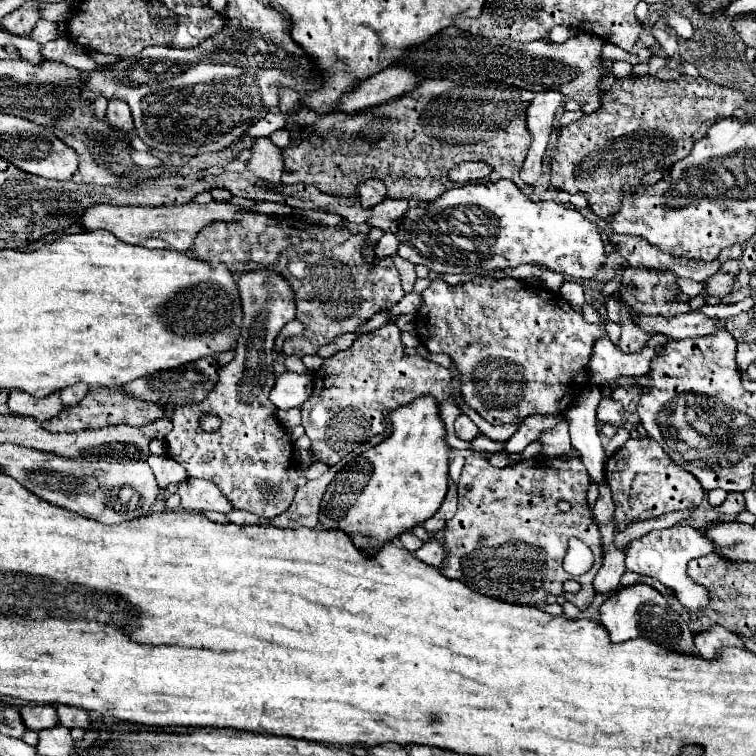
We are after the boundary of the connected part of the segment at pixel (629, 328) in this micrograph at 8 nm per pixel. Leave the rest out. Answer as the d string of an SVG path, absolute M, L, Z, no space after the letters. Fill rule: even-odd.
M621 322L623 334L619 340L619 350L621 352L639 352L649 338L645 338L645 334L641 334L641 330L637 330L637 326L633 326L633 322Z

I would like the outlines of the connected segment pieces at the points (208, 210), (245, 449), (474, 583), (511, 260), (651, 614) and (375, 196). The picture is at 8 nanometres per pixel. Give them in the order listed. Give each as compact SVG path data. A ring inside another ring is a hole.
M211 202L211 204L181 204L181 206L111 206L111 204L97 204L91 206L81 222L87 230L109 230L119 240L129 244L143 244L147 238L163 238L171 244L177 252L187 252L193 246L195 236L213 222L235 222L237 214L243 208L229 204L229 202Z
M255 270L249 274L241 274L237 286L243 306L243 324L241 334L237 338L235 358L219 370L219 382L203 402L191 406L177 406L173 410L173 430L165 436L165 444L167 454L187 470L187 476L211 480L237 510L247 510L263 520L271 520L289 508L297 492L297 486L287 476L287 470L295 462L295 446L285 426L281 426L281 422L277 420L277 408L269 402L269 390L275 382L273 340L287 322L295 320L293 290L289 290L289 282L285 282L285 278L273 274L271 270ZM203 416L217 416L221 420L221 426L215 432L205 432L201 428Z
M471 452L465 458L465 466L459 478L459 508L457 514L447 522L445 526L445 542L451 550L451 554L443 560L441 574L447 578L455 578L469 586L471 590L493 596L505 602L513 604L529 604L529 606L541 606L549 594L559 596L563 594L565 600L573 602L579 610L587 610L591 604L595 590L593 590L593 578L597 570L601 568L603 550L601 550L601 534L599 526L587 506L587 486L591 478L579 458L529 458L519 460L507 468L493 468L485 456ZM557 500L571 502L569 512L559 512L555 508ZM579 538L585 542L593 554L595 554L595 566L585 576L565 576L563 570L563 558L567 552L567 540ZM567 580L577 580L581 584L581 590L577 594L563 592L563 584Z
M497 180L491 184L467 184L461 188L445 190L437 200L429 202L427 208L415 206L409 208L397 228L401 258L407 258L413 264L423 264L433 272L451 272L451 274L473 274L485 276L493 270L517 268L519 264L537 264L547 270L559 272L573 280L593 280L597 270L605 266L607 254L601 240L597 224L589 222L575 208L567 208L559 202L531 202L513 180Z
M631 584L631 586L625 586L625 588L613 592L601 604L599 618L601 618L601 624L607 628L607 632L611 634L613 642L625 642L625 640L631 640L631 638L637 638L637 636L645 636L651 642L665 646L667 650L695 654L693 632L683 622L681 614L675 612L667 604L667 600L649 584Z
M365 180L361 184L357 184L357 196L359 196L359 202L361 206L369 208L369 206L375 206L377 202L383 202L385 200L385 186L381 180Z

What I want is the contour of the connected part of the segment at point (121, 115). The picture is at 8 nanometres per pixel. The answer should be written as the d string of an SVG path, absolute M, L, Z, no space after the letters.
M109 100L107 120L109 120L111 126L117 126L119 130L125 130L125 132L133 130L131 110L129 110L129 106L123 100Z

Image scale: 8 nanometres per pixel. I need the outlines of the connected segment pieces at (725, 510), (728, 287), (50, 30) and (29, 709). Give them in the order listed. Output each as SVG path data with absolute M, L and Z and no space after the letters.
M729 492L727 496L727 502L723 502L721 506L715 508L719 514L739 514L745 510L745 502L743 502L743 494L737 494L737 492Z
M737 260L723 262L721 270L717 274L713 274L713 278L709 278L703 296L715 296L715 298L723 300L725 296L729 296L735 290L733 284L735 284L735 278L739 272L741 272L741 266Z
M37 20L37 24L33 26L29 38L33 38L35 42L39 44L45 44L49 40L55 40L59 34L57 34L57 24L55 22L49 22L49 20Z
M23 704L21 718L23 718L27 730L35 730L35 732L53 728L59 722L55 706L41 706L41 704Z

